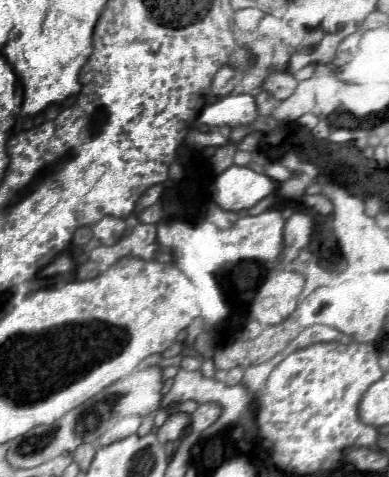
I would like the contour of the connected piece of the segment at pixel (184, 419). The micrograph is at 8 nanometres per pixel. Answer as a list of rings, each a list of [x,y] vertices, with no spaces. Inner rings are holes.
[[[184,412],[170,414],[168,420],[164,422],[164,426],[160,426],[156,430],[158,442],[160,444],[166,444],[166,442],[176,442],[176,440],[184,438],[188,426],[190,426],[190,414],[184,414]]]

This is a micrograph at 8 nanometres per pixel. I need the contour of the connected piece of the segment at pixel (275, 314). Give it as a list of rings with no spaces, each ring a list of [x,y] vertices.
[[[280,270],[270,274],[252,302],[250,316],[262,326],[280,324],[296,310],[302,288],[304,278],[298,272]]]

